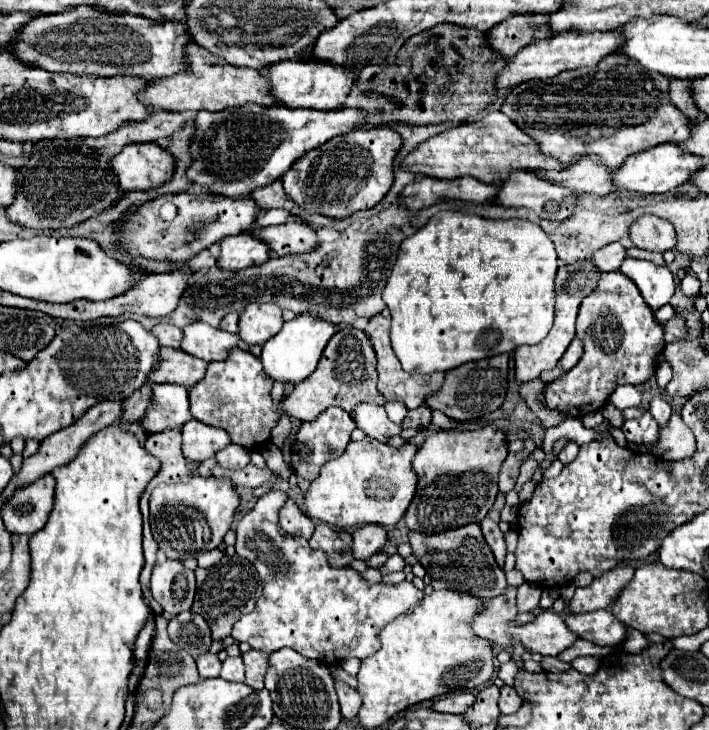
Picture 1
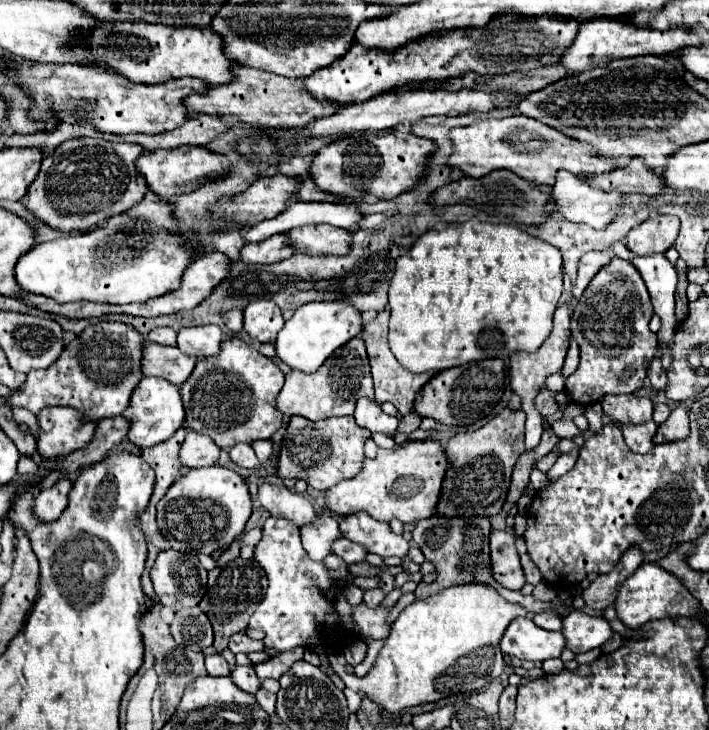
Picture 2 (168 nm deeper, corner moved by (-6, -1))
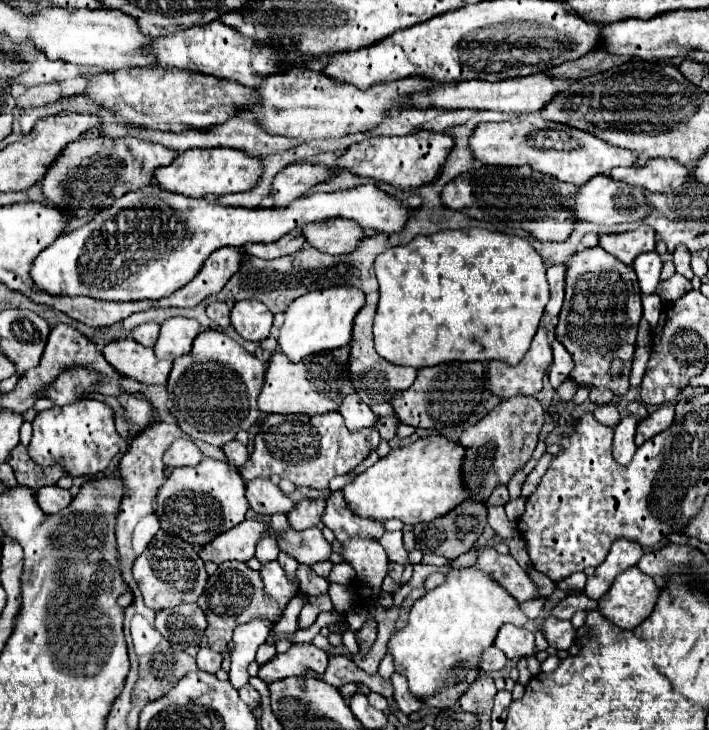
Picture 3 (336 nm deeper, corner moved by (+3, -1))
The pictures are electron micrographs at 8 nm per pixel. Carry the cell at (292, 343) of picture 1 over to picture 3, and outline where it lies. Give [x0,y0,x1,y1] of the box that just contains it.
[279,288,365,362]

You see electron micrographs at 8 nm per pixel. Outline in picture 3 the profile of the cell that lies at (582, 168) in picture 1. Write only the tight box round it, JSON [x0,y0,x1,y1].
[609,160,691,192]

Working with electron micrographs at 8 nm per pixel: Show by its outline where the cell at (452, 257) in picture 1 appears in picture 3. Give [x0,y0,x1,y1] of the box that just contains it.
[373,228,549,368]

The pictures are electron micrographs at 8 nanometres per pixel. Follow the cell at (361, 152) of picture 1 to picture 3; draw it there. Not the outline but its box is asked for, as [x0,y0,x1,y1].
[337,130,453,190]

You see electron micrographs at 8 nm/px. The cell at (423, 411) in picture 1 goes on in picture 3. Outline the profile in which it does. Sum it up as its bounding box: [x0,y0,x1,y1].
[375,414,399,440]

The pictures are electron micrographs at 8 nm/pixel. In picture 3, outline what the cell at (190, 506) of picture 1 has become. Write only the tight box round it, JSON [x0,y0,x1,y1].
[155,458,249,548]

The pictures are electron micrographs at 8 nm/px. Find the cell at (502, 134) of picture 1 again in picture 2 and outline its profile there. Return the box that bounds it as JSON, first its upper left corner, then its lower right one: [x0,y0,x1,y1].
[448,116,616,184]

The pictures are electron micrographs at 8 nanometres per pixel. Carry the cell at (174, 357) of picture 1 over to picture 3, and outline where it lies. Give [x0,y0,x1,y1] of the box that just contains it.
[103,338,173,386]

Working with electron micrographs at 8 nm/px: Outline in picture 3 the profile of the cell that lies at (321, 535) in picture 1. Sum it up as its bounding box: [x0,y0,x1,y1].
[289,500,325,530]

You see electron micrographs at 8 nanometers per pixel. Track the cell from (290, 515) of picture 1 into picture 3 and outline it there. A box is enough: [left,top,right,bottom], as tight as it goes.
[247,478,295,516]

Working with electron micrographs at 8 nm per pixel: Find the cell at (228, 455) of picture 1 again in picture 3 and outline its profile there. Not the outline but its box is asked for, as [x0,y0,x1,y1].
[223,440,249,468]

